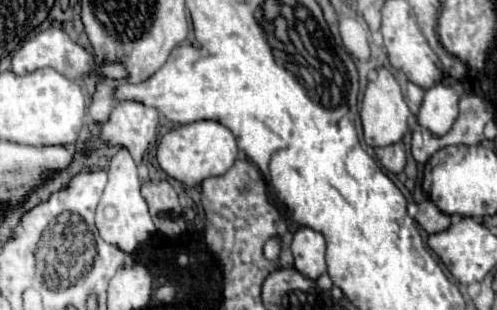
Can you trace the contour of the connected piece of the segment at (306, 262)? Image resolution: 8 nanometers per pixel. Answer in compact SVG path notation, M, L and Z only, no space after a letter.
M301 226L291 240L291 252L295 256L295 268L311 278L317 280L325 270L325 238L321 232L315 232L309 226Z

